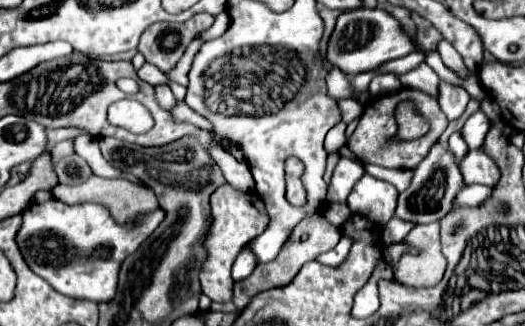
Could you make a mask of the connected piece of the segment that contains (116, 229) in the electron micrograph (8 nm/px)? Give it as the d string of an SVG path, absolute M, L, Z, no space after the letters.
M50 200L44 204L30 204L24 210L24 222L16 242L30 270L44 278L56 292L100 304L116 296L122 262L138 250L162 220L164 212L158 208L136 216L132 222L118 224L100 204L68 206L60 200Z

